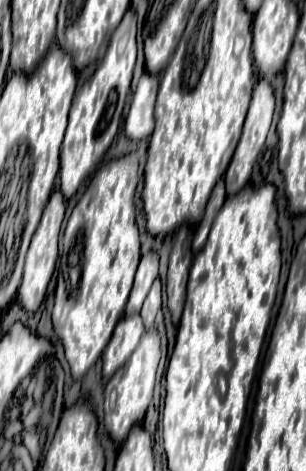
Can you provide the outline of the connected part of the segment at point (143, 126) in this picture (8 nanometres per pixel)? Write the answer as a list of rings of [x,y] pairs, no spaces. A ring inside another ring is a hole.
[[[143,73],[141,81],[139,81],[139,85],[135,89],[129,115],[125,119],[127,139],[141,141],[141,139],[151,137],[151,133],[155,129],[153,109],[155,109],[157,89],[159,89],[159,77],[151,75],[151,73]]]

